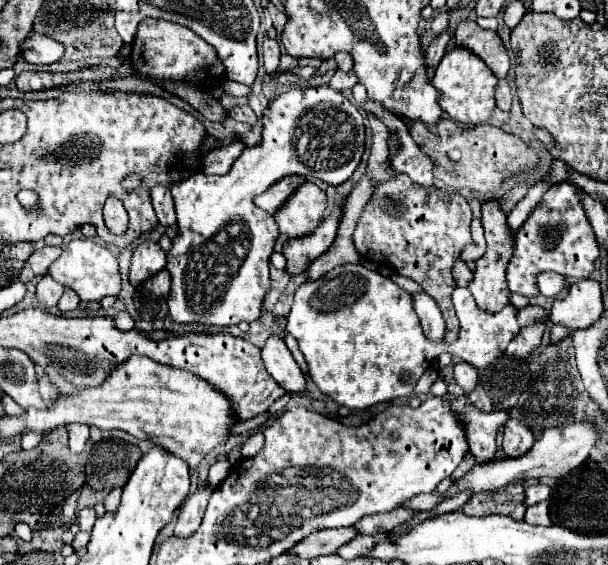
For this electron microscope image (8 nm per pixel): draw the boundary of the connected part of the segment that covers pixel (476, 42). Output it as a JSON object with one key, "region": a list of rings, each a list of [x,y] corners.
{"region":[[[463,20],[457,26],[457,44],[473,50],[499,80],[507,76],[511,62],[497,32],[483,30],[475,20]]]}

